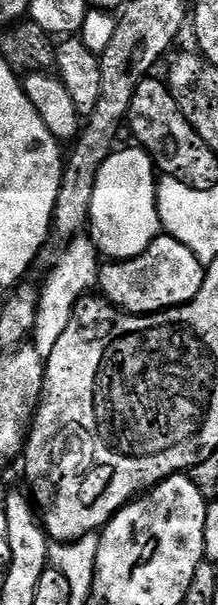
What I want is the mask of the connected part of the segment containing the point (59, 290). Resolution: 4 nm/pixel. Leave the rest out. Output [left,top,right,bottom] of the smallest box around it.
[31,232,101,358]

